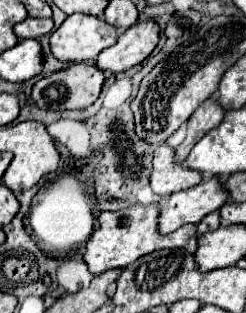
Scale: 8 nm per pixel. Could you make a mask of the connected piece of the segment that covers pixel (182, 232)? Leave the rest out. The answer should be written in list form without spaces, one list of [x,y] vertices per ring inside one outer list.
[[[132,204],[130,208],[124,208],[118,212],[102,212],[98,216],[100,226],[92,234],[92,238],[88,240],[86,252],[84,252],[84,262],[88,264],[88,270],[96,276],[96,274],[102,274],[106,270],[124,268],[124,266],[132,264],[134,260],[138,260],[140,256],[150,254],[154,250],[182,248],[182,250],[194,254],[194,250],[196,250],[196,226],[188,224],[188,226],[182,226],[168,236],[160,236],[156,232],[156,208],[158,208],[156,204],[152,204],[152,206]]]

